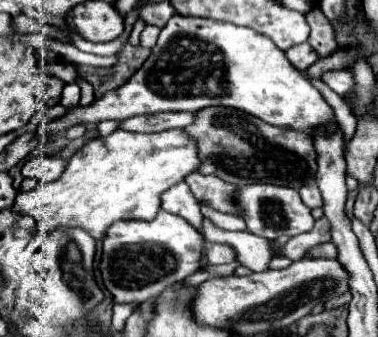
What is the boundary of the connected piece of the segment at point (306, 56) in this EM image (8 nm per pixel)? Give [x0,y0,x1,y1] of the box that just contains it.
[285,42,317,72]

